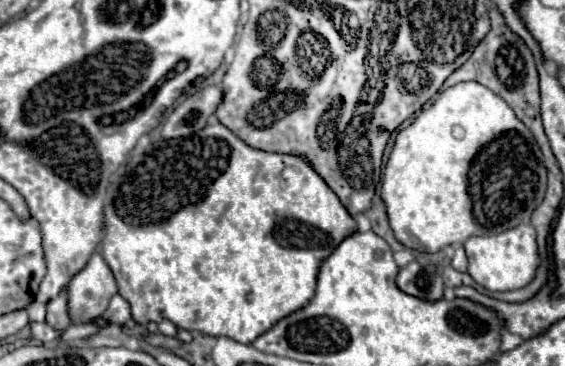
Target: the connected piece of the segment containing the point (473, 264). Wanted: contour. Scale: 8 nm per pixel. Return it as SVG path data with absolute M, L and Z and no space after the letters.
M520 224L512 230L492 236L472 236L464 242L468 256L468 274L488 290L516 290L526 286L538 268L538 246L536 232L530 224Z

